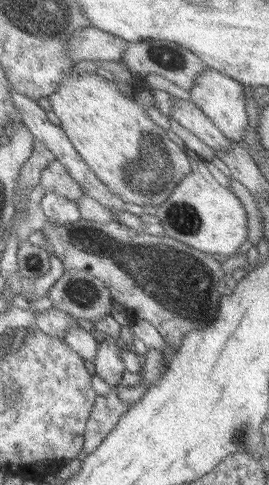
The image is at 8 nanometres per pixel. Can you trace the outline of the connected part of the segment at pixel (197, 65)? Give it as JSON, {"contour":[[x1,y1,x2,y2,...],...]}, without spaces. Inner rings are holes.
{"contour":[[150,39,138,43,127,42,120,61,125,63,127,71,139,78,144,78,149,73,156,73,174,83,176,87,185,89,187,92,195,84,195,79,207,69,207,65,198,59,197,55,190,53,185,47,180,47,172,42]]}

